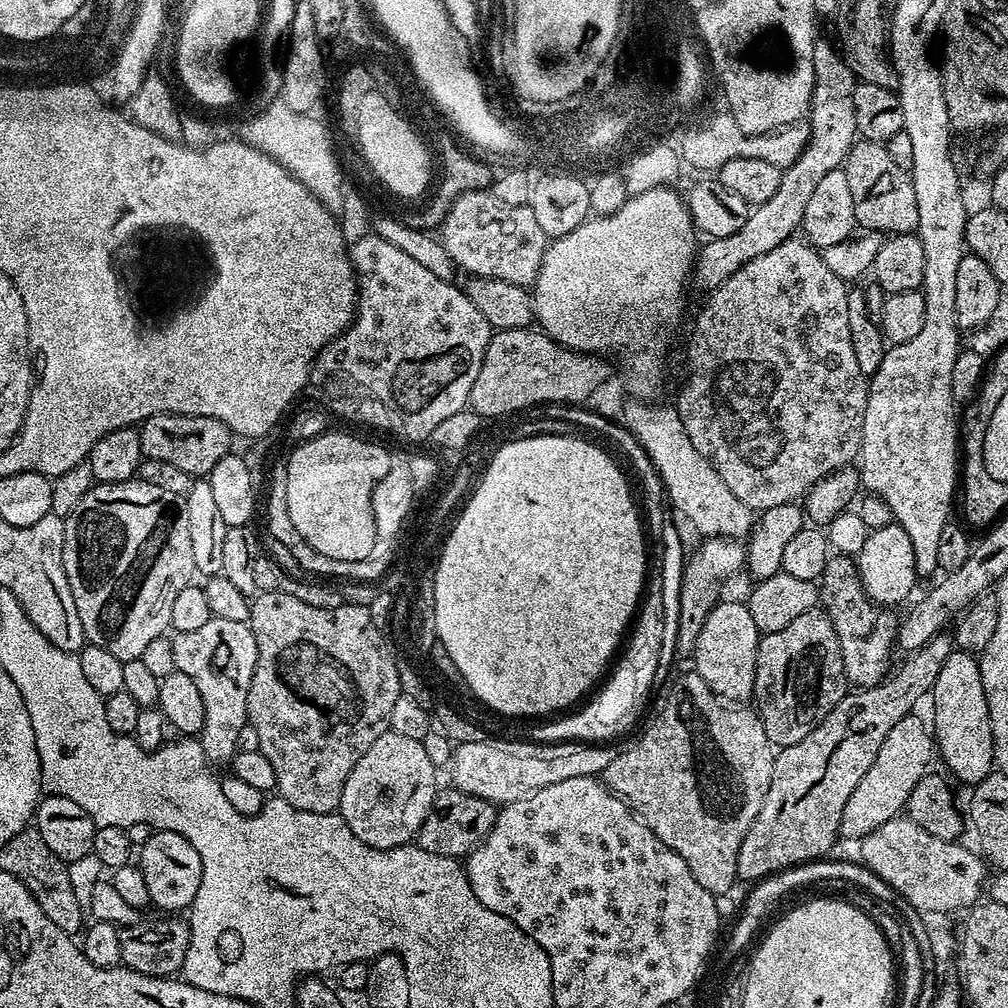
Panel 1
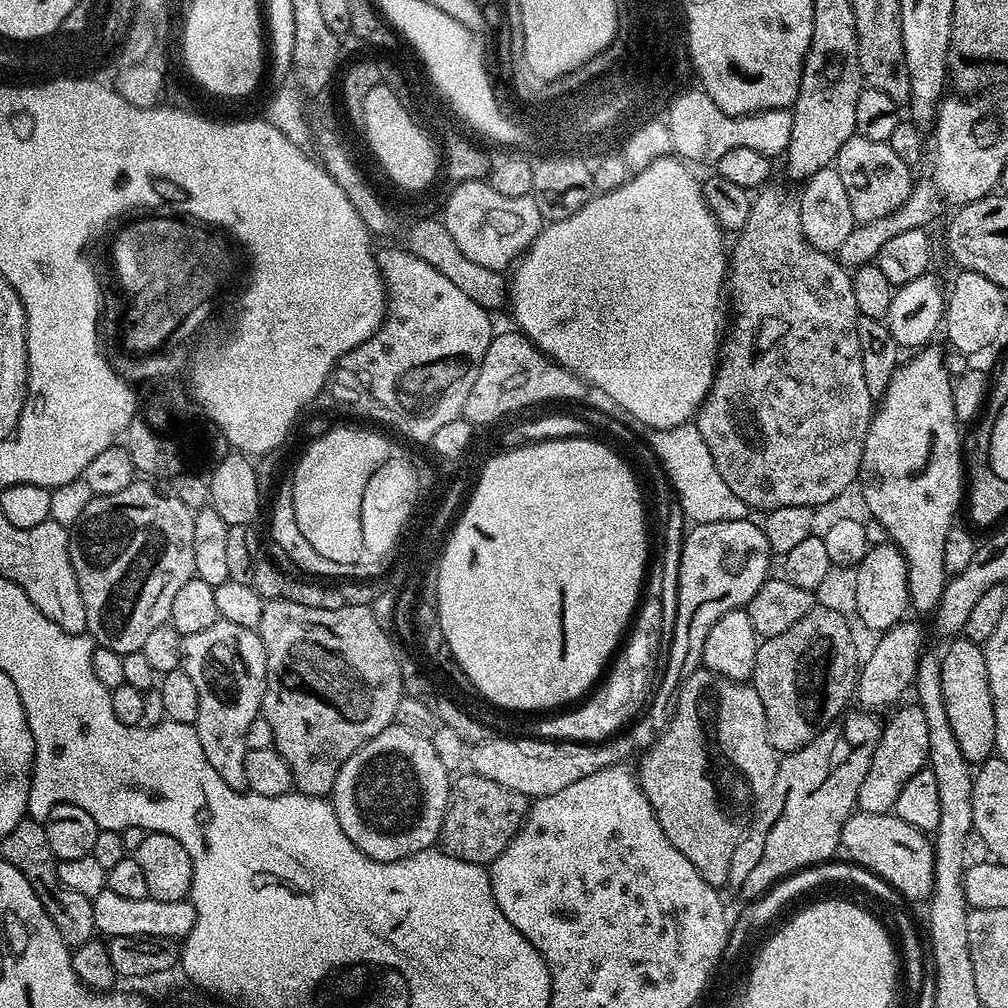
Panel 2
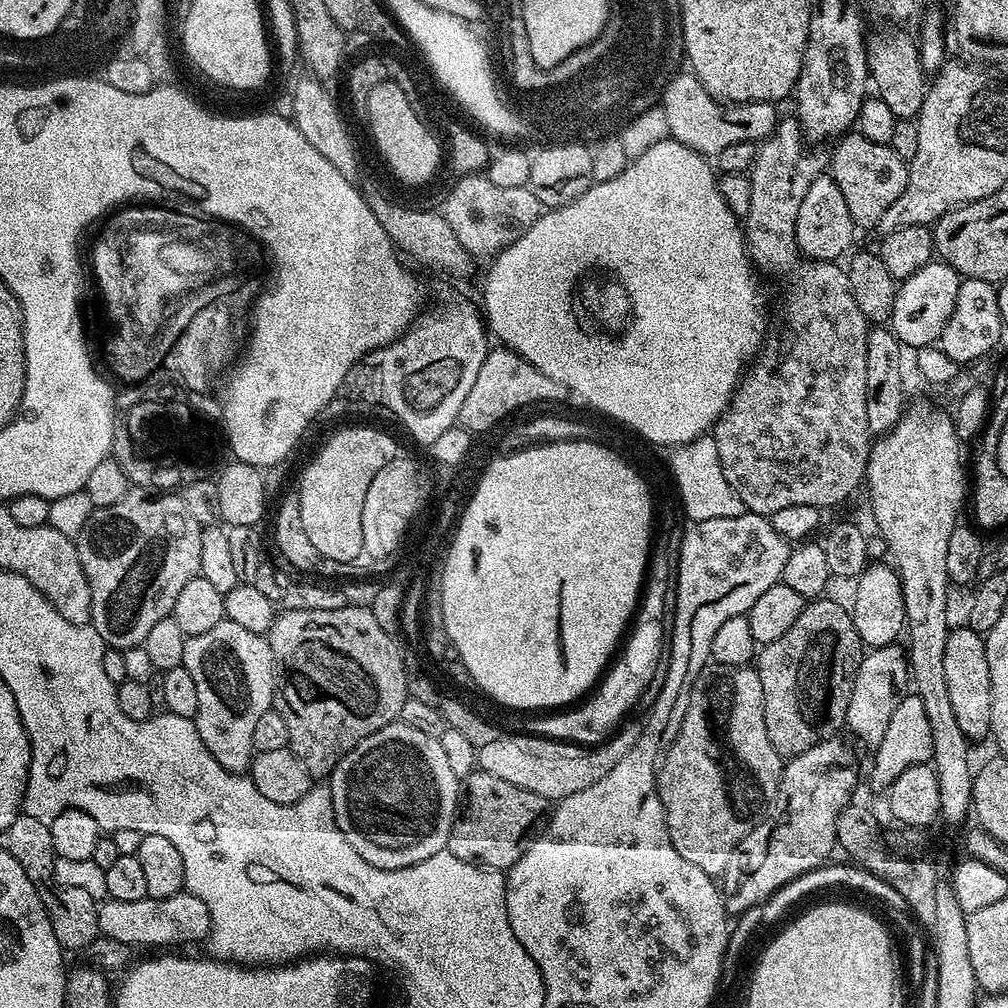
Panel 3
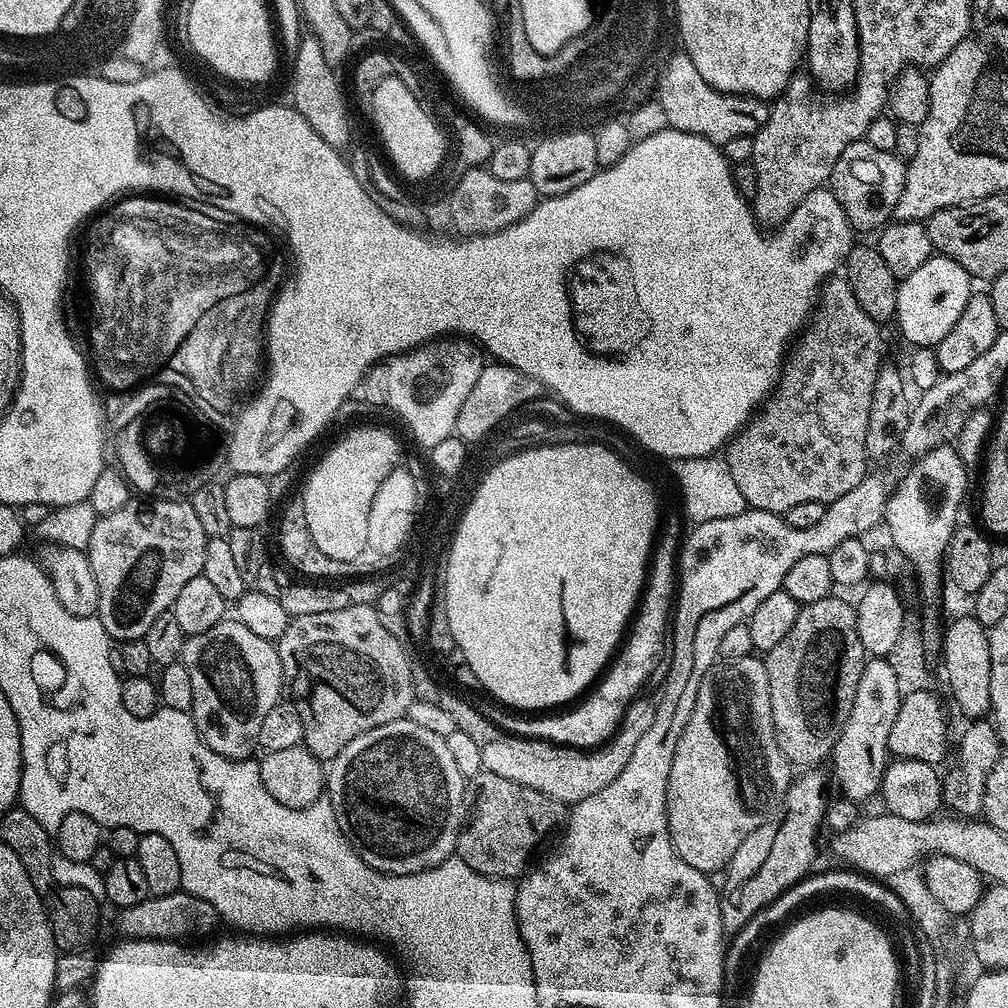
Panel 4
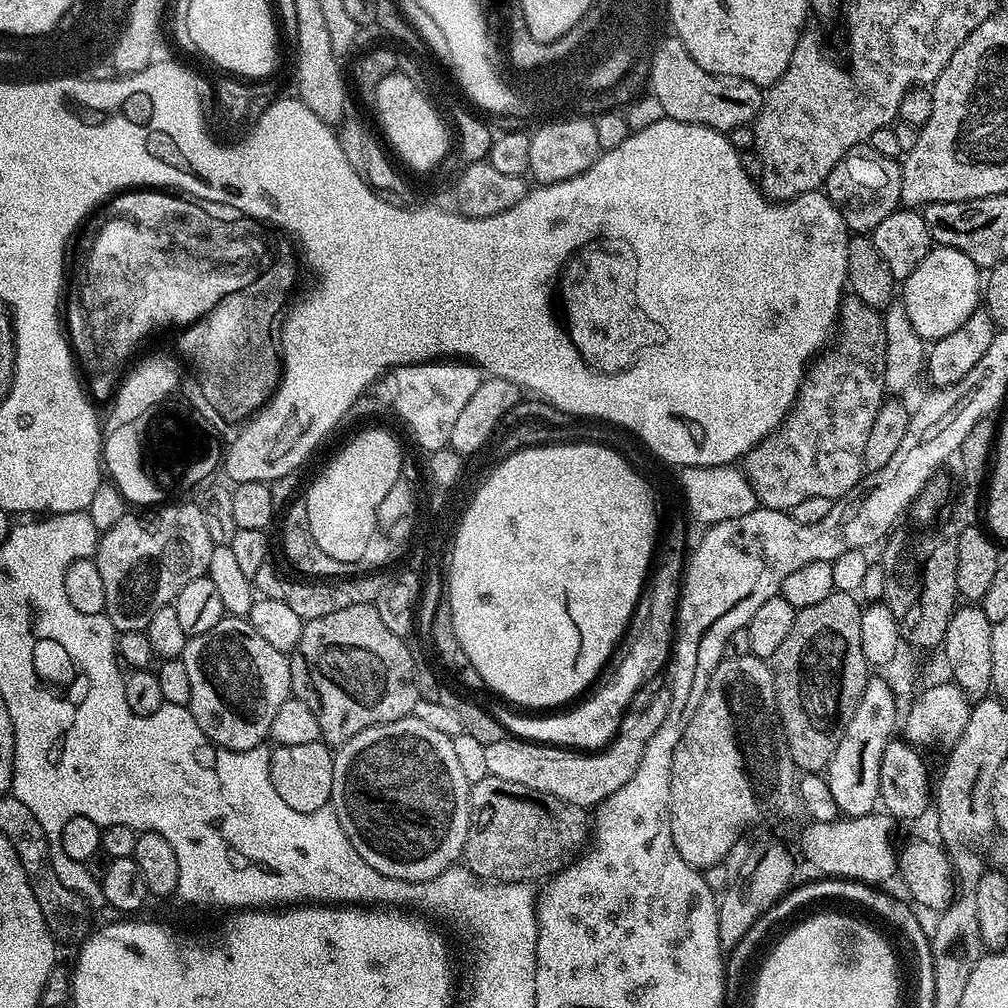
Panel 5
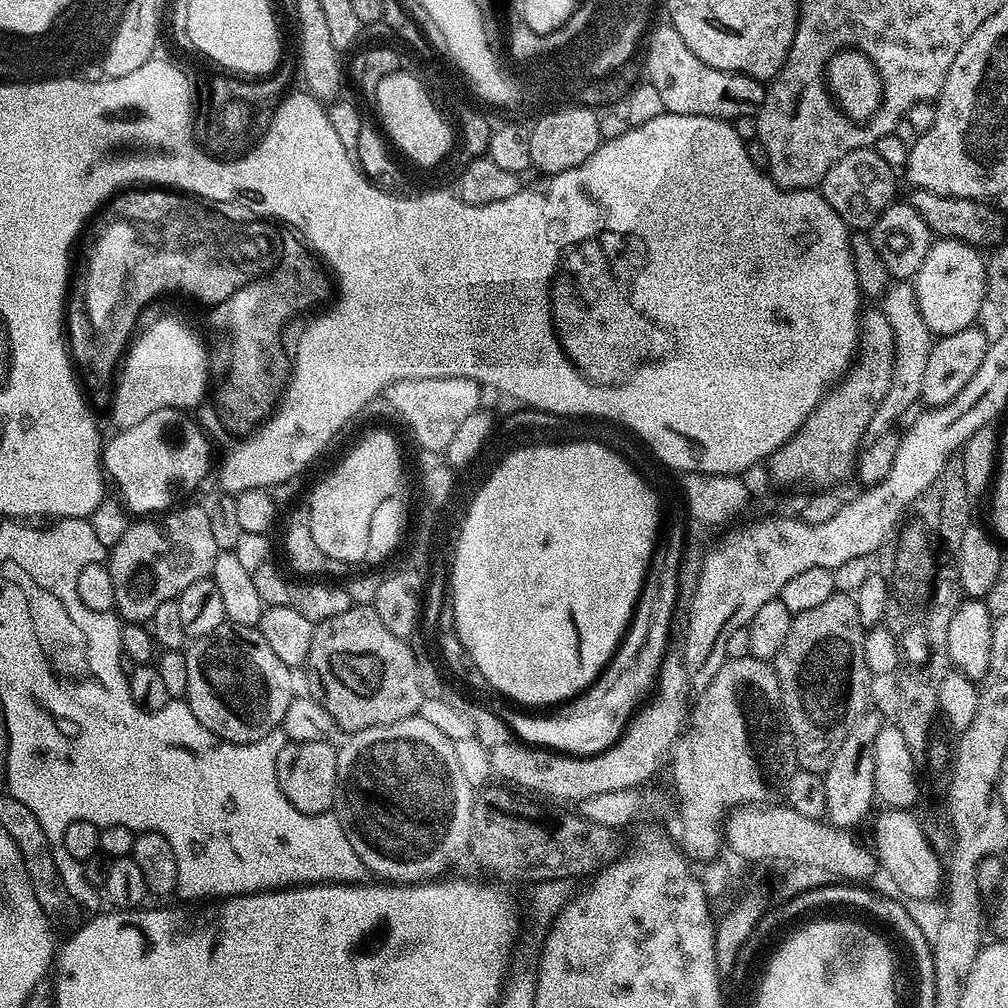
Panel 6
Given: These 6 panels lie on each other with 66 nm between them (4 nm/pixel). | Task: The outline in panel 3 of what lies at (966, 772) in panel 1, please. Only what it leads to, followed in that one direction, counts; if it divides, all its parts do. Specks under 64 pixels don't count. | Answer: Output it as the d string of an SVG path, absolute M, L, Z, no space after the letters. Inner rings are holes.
M967 626L953 627L946 638L946 654L942 658L942 663L946 669L946 690L950 693L954 719L962 729L962 734L966 734L972 742L982 739L983 736L987 737L992 730L992 687L990 686L990 666L986 662L984 636Z

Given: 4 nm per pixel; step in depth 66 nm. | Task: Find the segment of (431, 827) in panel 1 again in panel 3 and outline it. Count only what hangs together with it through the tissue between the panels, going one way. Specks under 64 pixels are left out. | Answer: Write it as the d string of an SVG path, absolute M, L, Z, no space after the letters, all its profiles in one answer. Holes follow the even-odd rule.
M471 772L462 784L462 811L457 815L446 850L454 858L479 868L510 869L518 862L527 832L549 808L549 801L542 794L534 794L534 790L522 790L522 786L513 786L495 774Z

